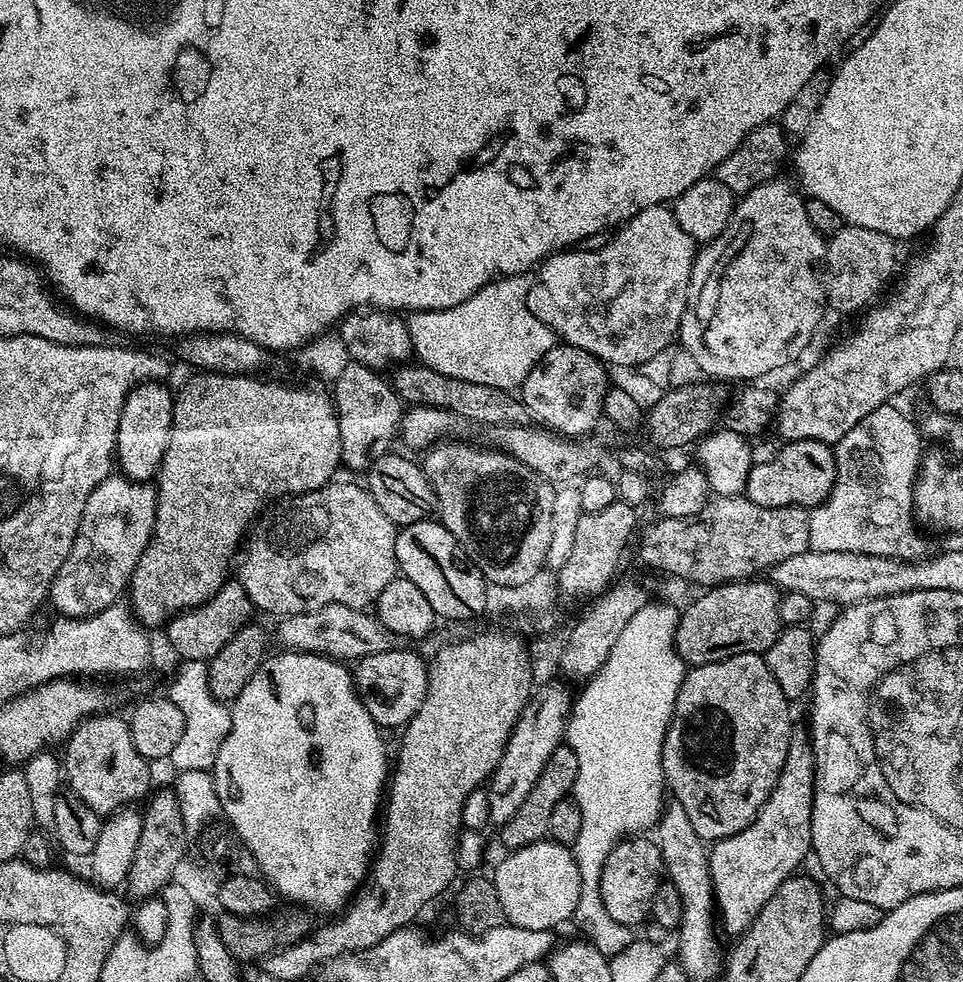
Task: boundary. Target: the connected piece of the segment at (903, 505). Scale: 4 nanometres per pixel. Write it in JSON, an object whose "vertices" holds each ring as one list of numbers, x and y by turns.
{"vertices":[[891,403,883,404,858,422,835,445,836,482,824,502,809,513,809,549,814,552,862,553,896,560,921,559,927,553,926,542,914,528,913,512,913,486,922,463,920,440,922,434,917,423]]}

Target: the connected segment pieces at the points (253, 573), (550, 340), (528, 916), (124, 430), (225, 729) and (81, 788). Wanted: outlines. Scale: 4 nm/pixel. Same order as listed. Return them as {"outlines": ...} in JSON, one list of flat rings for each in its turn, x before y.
{"outlines":[[[333,482,325,488,277,503,251,525,246,547,238,560,238,579,246,590,253,609,260,611,261,608,275,618,306,614,310,610,331,604,367,609,375,605,382,590,386,590,389,582,398,575,397,531,397,525,386,518,386,514,382,514,378,502,374,502,367,487]],[[529,273,501,277,478,290,470,298,466,298,466,302,458,302,458,306,450,306,437,312,411,313,407,322,415,359,421,365,433,368,440,374,449,375,450,378,507,390,519,389,530,370,534,370,536,363,558,343,556,333,542,322,538,322,538,318,534,318,534,314,530,314,528,309,528,295,534,280,535,277]],[[543,840,513,849,506,855,492,874,505,921,519,929,548,931,568,922,581,893,581,876,571,849,565,844]],[[160,382,139,384,128,395,120,411,114,456,118,461,119,471,132,480,155,481,162,466,162,458,166,454,166,446,170,446,174,396,164,387]],[[181,661,178,666,166,694,179,707,184,724,181,741,174,746,168,760,180,772,186,769,209,771,217,760,222,742,232,732,231,709,223,701,216,700,211,694,208,665,205,661]],[[101,714,83,720,72,731,62,748,62,768,71,795,82,798,90,810,101,814,119,812,121,808,143,801,153,791,152,772,149,761,138,754,134,746,132,725,120,716]]]}

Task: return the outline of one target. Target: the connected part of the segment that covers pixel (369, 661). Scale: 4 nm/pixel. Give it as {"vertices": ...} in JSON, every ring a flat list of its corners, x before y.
{"vertices":[[394,646,382,654,363,656,355,665,356,693,366,706,370,718,374,718,374,722,381,729,403,729,410,722,410,718,418,714,418,706,426,702,429,661,419,651,416,652,407,652,400,646]]}

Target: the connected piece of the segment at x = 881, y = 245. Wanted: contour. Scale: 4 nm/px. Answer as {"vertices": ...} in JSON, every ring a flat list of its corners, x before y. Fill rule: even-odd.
{"vertices":[[853,224,838,230,838,234,827,241,822,261,826,273,827,305,838,312,854,312,873,303,896,268,896,248,897,241,891,240,886,234,878,234,878,230,866,230]]}

